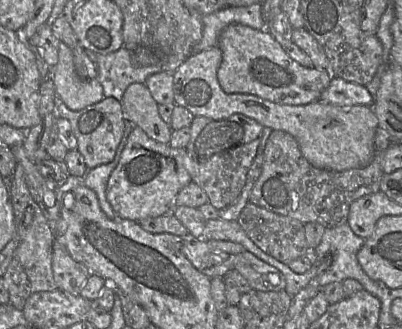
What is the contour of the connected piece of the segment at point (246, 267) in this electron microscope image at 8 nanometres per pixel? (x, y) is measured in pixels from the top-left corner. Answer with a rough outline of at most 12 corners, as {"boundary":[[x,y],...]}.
{"boundary":[[248,251],[234,269],[251,289],[285,289],[281,272]]}

